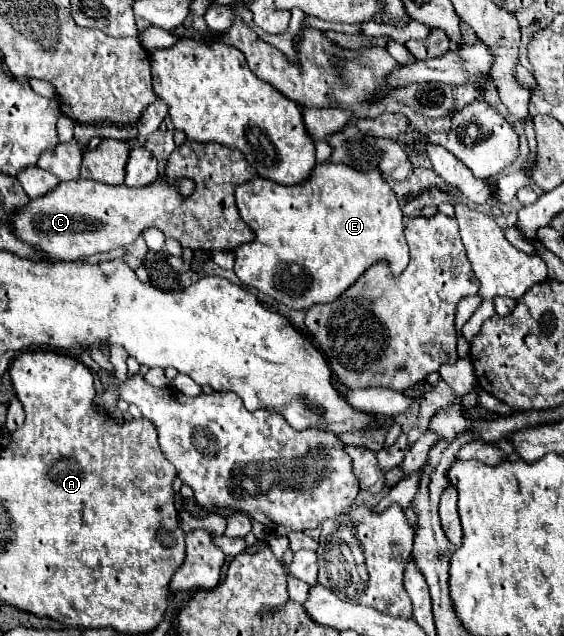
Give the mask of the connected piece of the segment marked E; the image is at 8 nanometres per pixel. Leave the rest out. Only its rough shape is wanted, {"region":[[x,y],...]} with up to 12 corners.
{"region":[[377,172],[235,190],[235,274],[291,310],[409,262]]}

